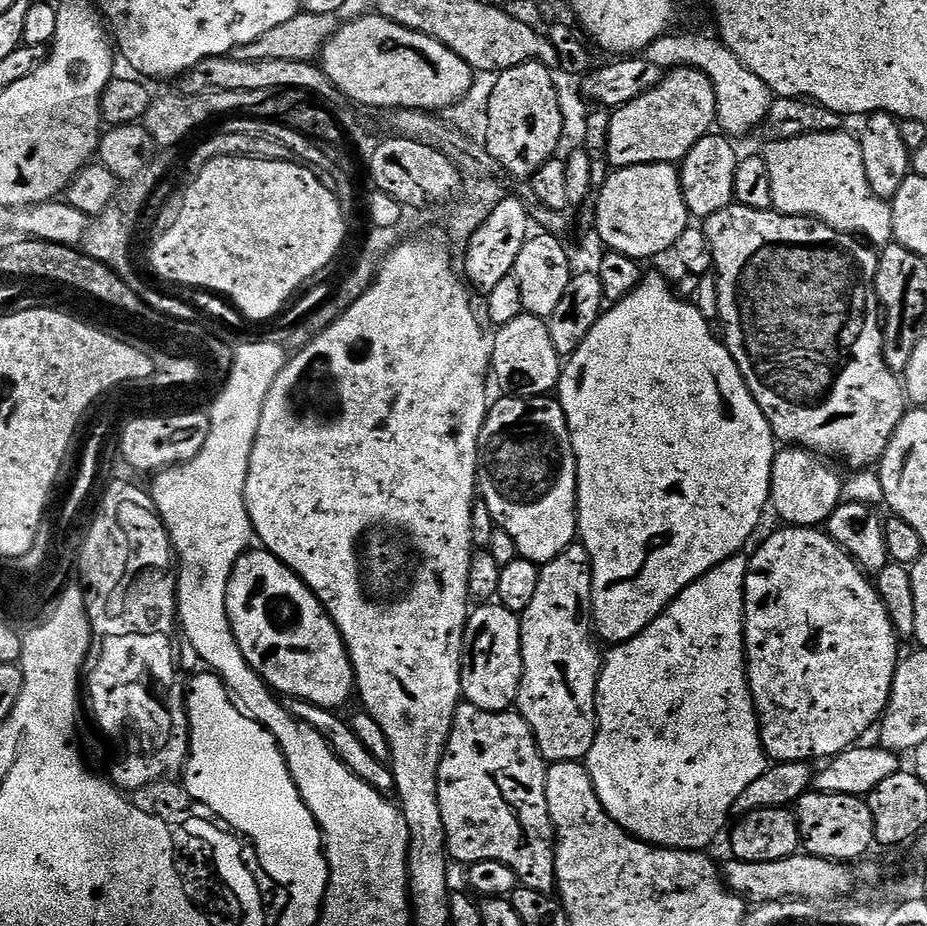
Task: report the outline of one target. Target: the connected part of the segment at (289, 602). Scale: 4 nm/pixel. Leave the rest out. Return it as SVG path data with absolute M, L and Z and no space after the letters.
M249 550L244 555L238 558L238 562L234 566L234 570L230 574L230 582L228 583L228 593L226 594L226 610L230 618L230 626L234 638L238 642L238 646L242 650L242 654L246 658L246 662L254 669L257 676L262 677L272 689L273 693L279 694L281 697L297 696L306 704L317 704L323 708L331 708L340 710L340 707L347 702L348 699L353 699L354 689L356 686L356 675L352 669L352 659L348 657L348 647L344 644L344 640L340 637L340 632L336 628L336 623L330 618L330 614L322 606L322 602L316 596L315 592L310 591L304 584L304 579L293 572L279 560L274 553L267 550Z

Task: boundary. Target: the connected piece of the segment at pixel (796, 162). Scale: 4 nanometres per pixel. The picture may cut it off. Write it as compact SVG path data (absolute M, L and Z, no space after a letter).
M847 130L819 132L789 140L778 140L767 145L766 159L770 168L772 208L783 216L811 216L839 232L859 234L865 241L884 246L893 239L892 206L889 201L876 197L866 178L860 141Z

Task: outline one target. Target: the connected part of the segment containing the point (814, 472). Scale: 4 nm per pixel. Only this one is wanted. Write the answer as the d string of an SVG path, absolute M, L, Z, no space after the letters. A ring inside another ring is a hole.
M795 446L777 451L772 463L771 511L781 516L783 523L798 528L820 526L827 521L840 501L842 476L832 468L827 468L821 457Z

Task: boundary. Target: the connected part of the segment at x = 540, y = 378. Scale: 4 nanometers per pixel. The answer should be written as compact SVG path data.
M521 314L513 321L495 329L496 337L490 340L490 372L500 383L500 392L513 396L546 396L557 391L562 371L562 357L551 342L547 323L539 316Z

